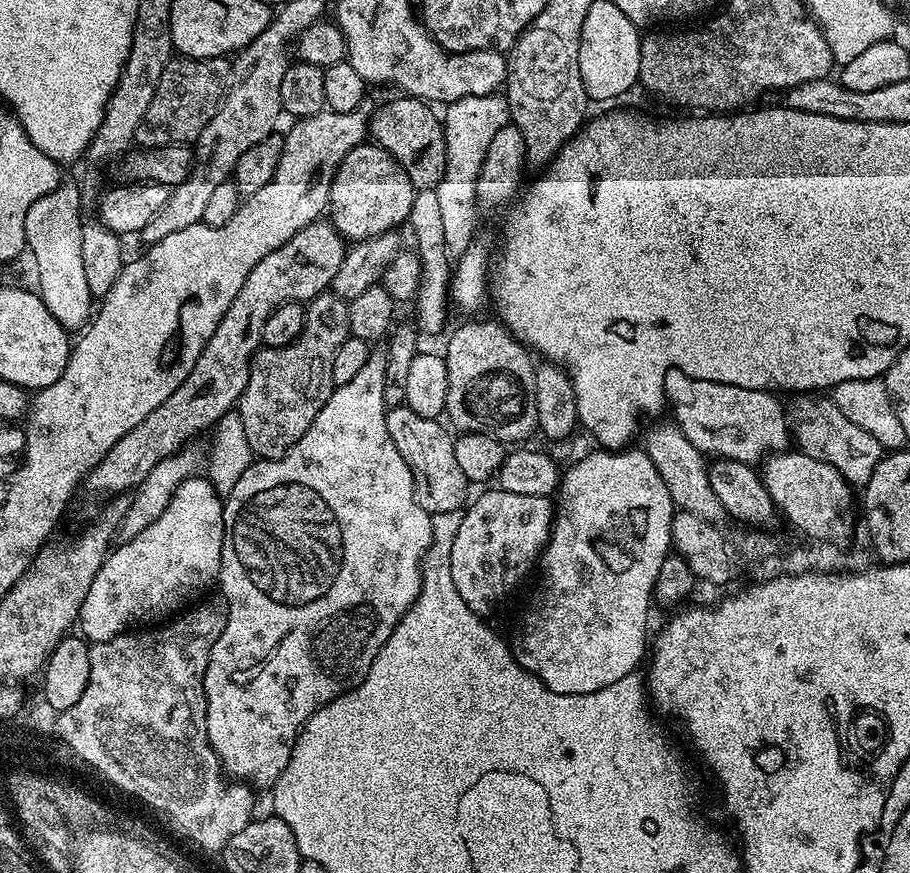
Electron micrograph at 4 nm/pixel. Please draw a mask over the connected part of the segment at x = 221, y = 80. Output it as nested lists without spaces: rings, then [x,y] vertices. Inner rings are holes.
[[[180,56],[171,60],[166,70],[162,70],[162,78],[158,78],[158,90],[154,90],[154,98],[150,98],[144,122],[136,131],[135,143],[141,149],[161,148],[167,144],[191,145],[200,132],[206,130],[206,122],[220,109],[229,80],[230,64],[225,57],[195,60]]]

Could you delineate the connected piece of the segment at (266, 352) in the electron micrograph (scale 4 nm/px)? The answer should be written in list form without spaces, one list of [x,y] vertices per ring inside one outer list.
[[[321,294],[306,308],[306,322],[298,339],[281,348],[261,347],[248,366],[246,390],[240,395],[238,411],[246,426],[246,442],[262,460],[280,460],[310,430],[318,410],[326,406],[333,390],[334,353],[350,335],[348,301]]]

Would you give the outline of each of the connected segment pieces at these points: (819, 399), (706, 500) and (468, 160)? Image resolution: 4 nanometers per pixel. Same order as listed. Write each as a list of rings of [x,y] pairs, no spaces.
[[[800,394],[793,400],[796,401],[792,405],[787,405],[786,415],[795,447],[810,458],[818,458],[834,466],[834,470],[838,470],[849,485],[867,484],[882,455],[878,438],[874,438],[874,434],[866,434],[862,426],[854,426],[854,422],[850,422],[850,418],[846,418],[846,414],[842,414],[842,410],[838,410],[836,403],[827,395]]]
[[[675,422],[654,425],[644,436],[642,450],[650,462],[654,462],[658,474],[662,474],[662,482],[666,482],[666,490],[670,490],[672,503],[679,511],[689,512],[714,525],[725,519],[722,502],[718,502],[718,494],[714,494],[710,486],[706,456],[694,447]]]
[[[499,95],[471,96],[447,105],[442,112],[444,141],[446,142],[446,170],[444,178],[436,184],[439,210],[442,214],[443,233],[448,255],[459,258],[466,254],[476,232],[476,183],[484,165],[486,154],[490,150],[490,142],[498,134],[498,130],[509,127],[507,99]]]

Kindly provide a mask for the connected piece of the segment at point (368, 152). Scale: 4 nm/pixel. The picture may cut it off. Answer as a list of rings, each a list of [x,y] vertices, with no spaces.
[[[365,142],[350,150],[338,166],[332,180],[330,222],[345,241],[370,240],[399,229],[399,224],[407,221],[416,191],[400,163],[388,151],[375,142]]]

